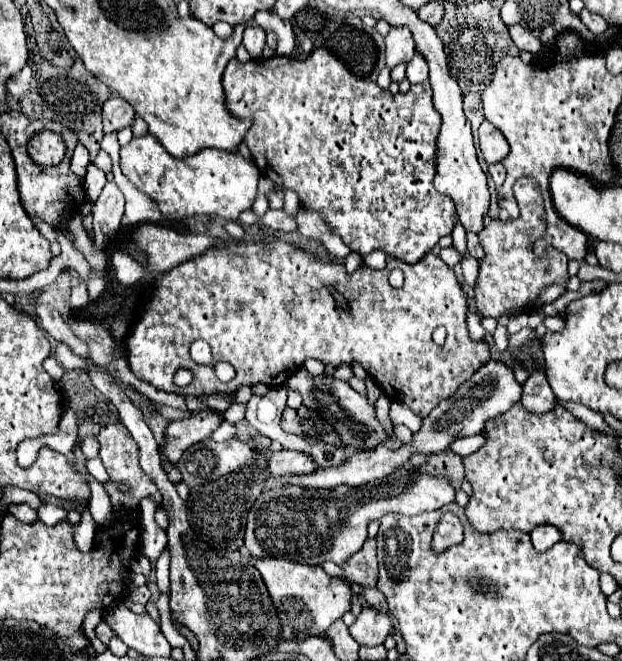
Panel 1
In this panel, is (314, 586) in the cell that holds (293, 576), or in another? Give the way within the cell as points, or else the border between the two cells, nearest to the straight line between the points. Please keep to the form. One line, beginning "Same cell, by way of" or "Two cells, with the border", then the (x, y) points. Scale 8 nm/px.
Same cell, by way of (299, 591)

